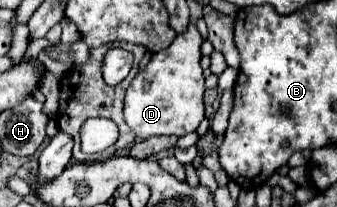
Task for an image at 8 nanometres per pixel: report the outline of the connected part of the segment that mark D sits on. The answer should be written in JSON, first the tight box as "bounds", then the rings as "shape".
{"bounds":[124,23,206,139],"shape":[[[190,23],[184,33],[176,35],[176,39],[172,41],[170,47],[154,53],[148,67],[144,71],[140,71],[134,77],[134,81],[130,83],[128,93],[126,93],[126,101],[124,101],[124,119],[126,119],[128,127],[136,133],[138,139],[148,139],[154,135],[178,135],[178,137],[182,137],[182,135],[198,129],[200,121],[204,119],[204,91],[206,91],[204,71],[200,65],[202,41],[204,39],[202,39],[200,31],[196,29],[194,23]]]}

